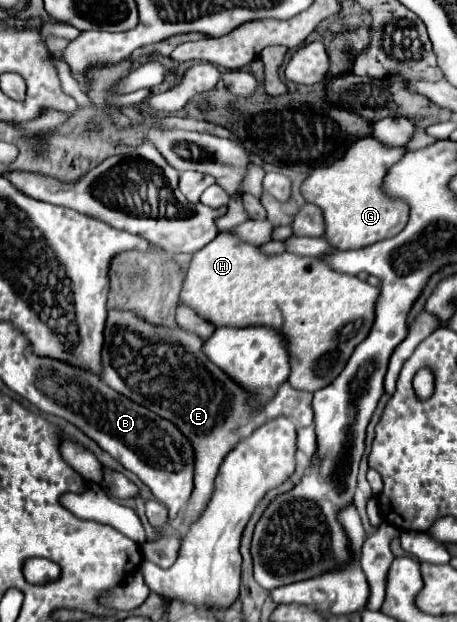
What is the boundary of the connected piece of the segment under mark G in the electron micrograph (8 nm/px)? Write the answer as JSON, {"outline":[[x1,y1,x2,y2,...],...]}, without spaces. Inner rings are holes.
{"outline":[[372,137,354,141,334,165,314,169,302,183,300,193,306,203,314,203,324,213,324,237,334,249,360,249,370,243,390,239,400,233,408,221,408,207,402,201,392,201,380,191,382,177,388,167,404,155,402,147,384,147]]}

